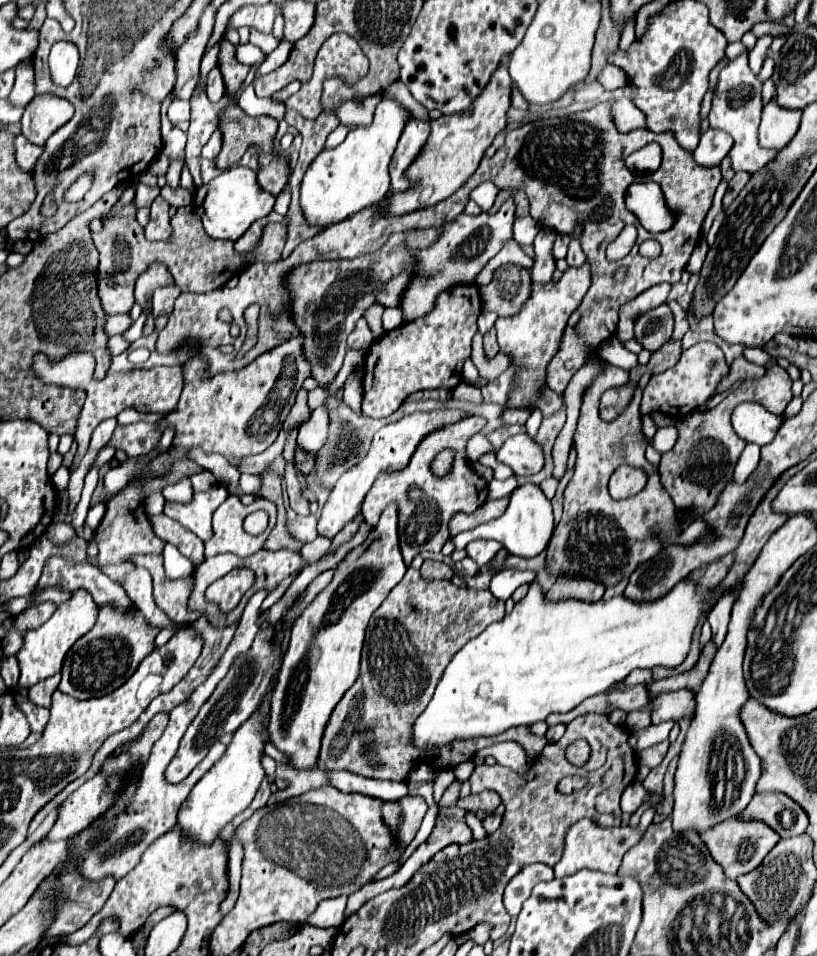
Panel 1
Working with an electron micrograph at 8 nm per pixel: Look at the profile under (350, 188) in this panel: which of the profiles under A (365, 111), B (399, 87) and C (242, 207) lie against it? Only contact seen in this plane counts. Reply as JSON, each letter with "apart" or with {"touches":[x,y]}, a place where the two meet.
{"A":{"touches":[372,115]},"B":{"touches":[401,104]},"C":"apart"}

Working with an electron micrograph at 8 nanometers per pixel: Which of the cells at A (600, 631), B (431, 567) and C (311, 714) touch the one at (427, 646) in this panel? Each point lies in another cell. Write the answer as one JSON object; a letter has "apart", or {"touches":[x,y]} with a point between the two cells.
{"A":{"touches":[435,690]},"B":{"touches":[432,579]},"C":{"touches":[359,666]}}

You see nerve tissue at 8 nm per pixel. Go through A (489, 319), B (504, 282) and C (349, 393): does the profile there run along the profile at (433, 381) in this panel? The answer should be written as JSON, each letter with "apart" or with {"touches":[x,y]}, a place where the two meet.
{"A":{"touches":[476,321]},"B":{"touches":[480,301]},"C":{"touches":[361,396]}}

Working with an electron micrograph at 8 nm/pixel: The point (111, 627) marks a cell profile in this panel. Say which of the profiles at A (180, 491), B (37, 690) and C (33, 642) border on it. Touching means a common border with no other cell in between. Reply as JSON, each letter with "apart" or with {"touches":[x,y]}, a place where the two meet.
{"A":"apart","B":{"touches":[60,680]},"C":{"touches":[79,638]}}

